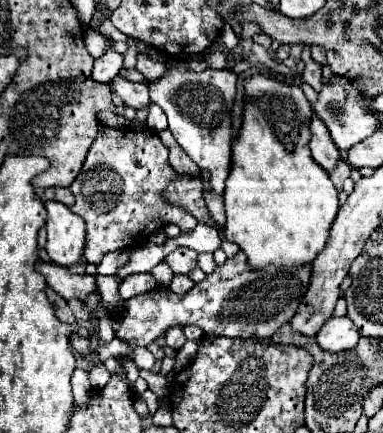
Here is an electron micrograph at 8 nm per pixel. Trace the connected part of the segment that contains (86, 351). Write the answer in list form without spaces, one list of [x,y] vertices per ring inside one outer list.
[[[72,333],[70,335],[70,345],[78,355],[90,359],[90,339],[88,337],[80,337],[78,333]]]

